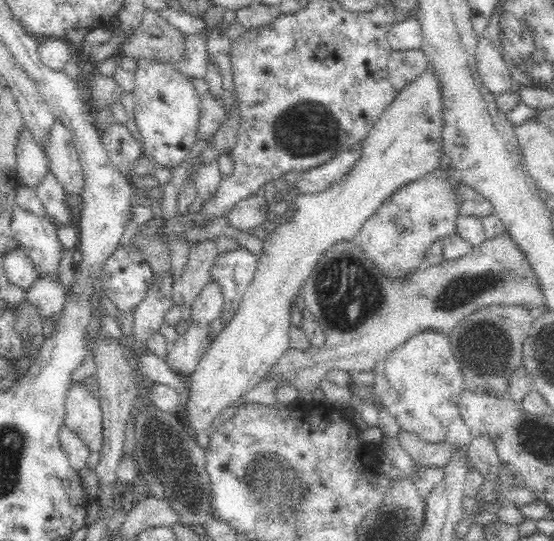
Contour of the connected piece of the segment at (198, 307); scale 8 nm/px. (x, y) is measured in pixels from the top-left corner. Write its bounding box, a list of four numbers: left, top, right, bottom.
[192,278,225,321]

